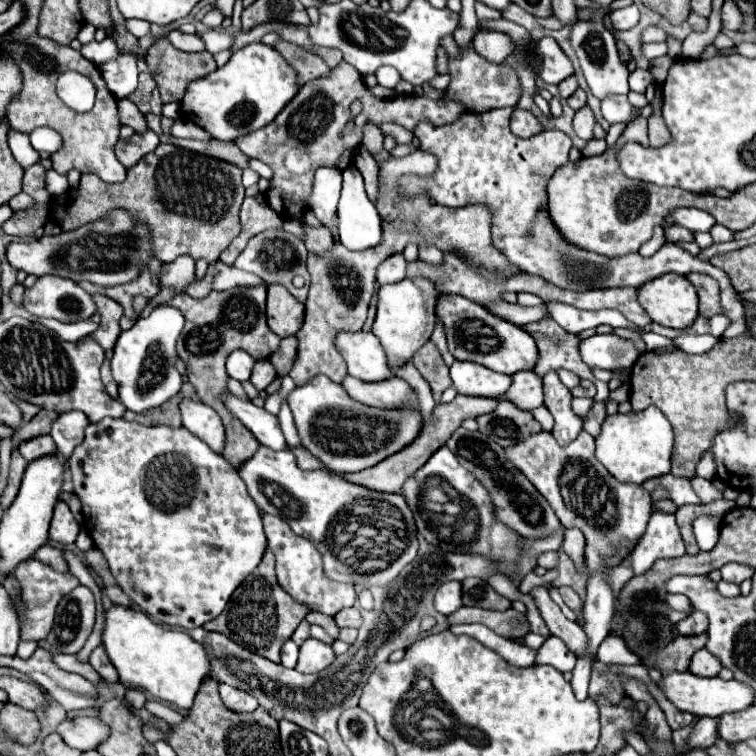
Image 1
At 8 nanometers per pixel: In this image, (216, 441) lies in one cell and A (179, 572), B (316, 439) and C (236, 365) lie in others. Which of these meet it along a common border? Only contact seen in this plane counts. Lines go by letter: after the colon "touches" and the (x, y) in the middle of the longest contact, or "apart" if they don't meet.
A: touches (201, 439)
B: apart
C: apart

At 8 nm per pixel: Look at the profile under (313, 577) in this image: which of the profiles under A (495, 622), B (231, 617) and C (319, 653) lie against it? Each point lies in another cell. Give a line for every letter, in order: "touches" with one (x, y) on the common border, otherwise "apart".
A: apart
B: touches (280, 583)
C: apart

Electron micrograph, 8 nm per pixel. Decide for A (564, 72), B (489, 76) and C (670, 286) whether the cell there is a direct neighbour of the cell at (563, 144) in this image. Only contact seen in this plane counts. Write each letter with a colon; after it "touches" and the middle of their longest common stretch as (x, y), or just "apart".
A: apart
B: touches (491, 110)
C: touches (661, 275)

